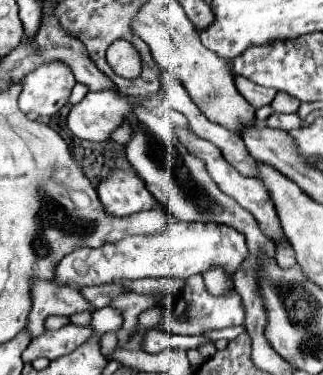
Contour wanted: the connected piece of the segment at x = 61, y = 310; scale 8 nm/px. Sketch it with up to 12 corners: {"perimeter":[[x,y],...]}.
{"perimeter":[[55,281],[33,283],[27,331],[43,333],[49,315],[91,311],[81,293]]}

